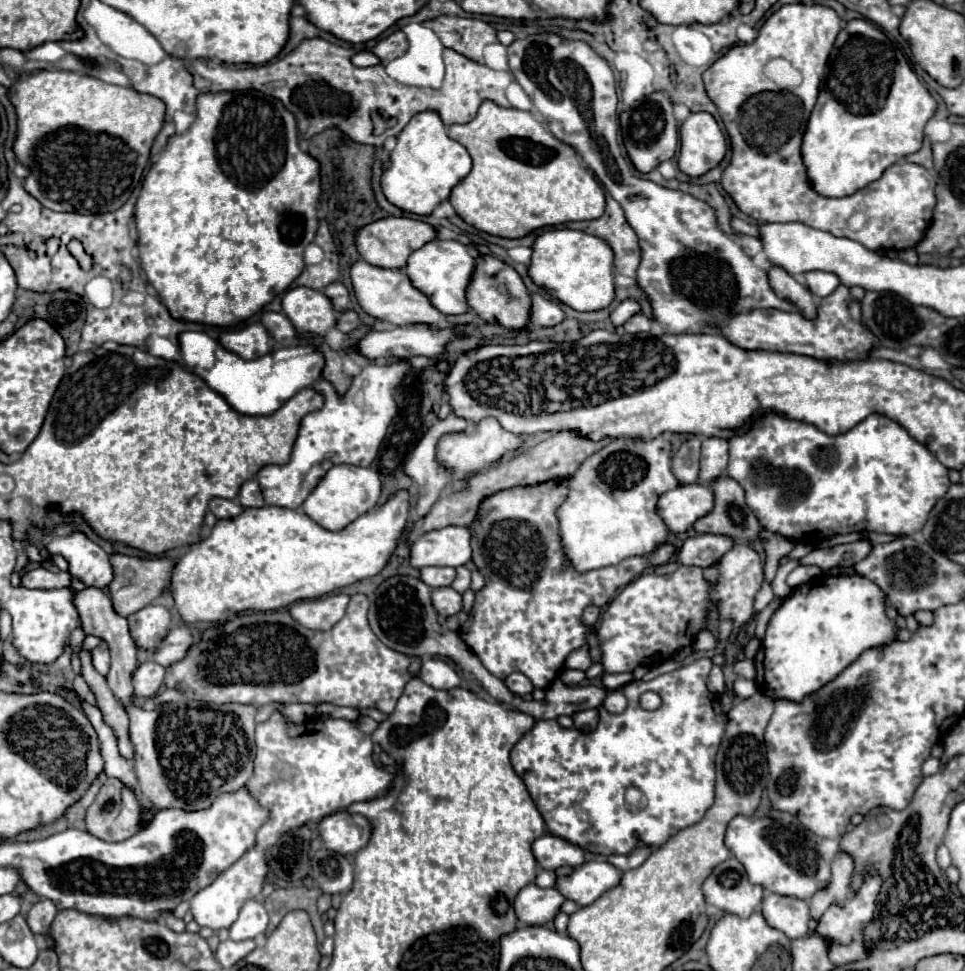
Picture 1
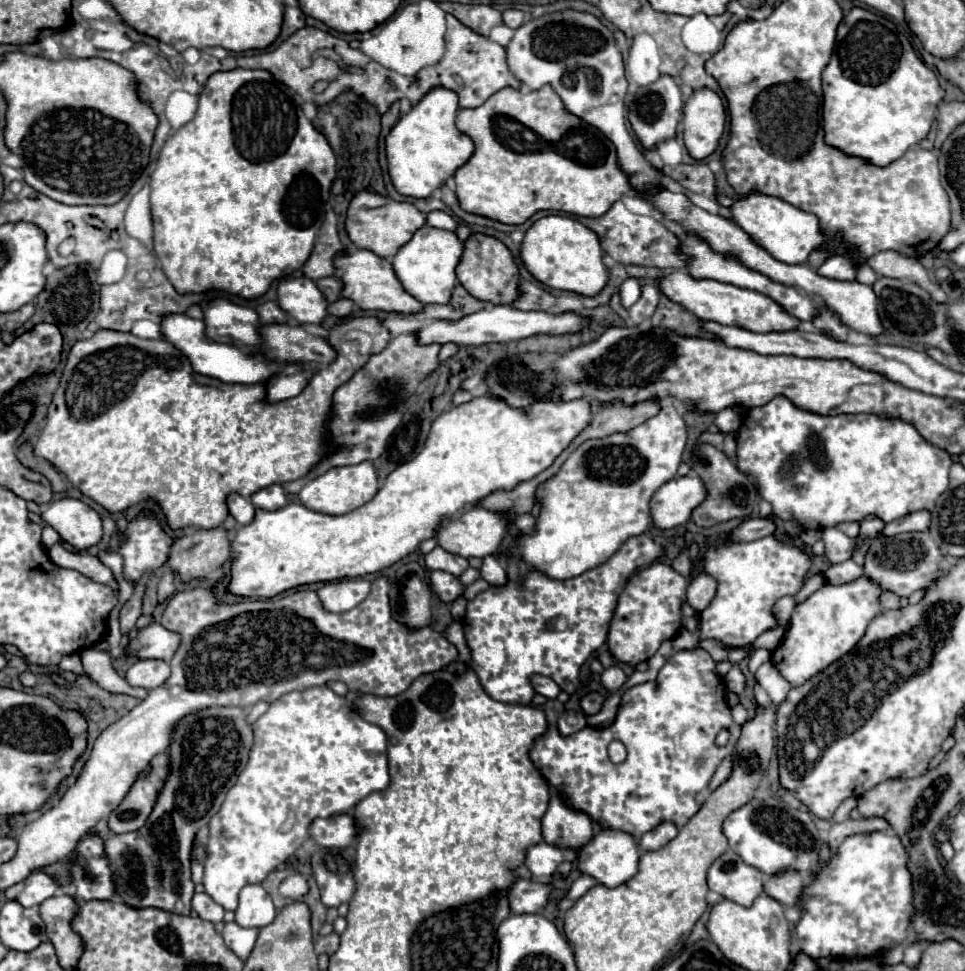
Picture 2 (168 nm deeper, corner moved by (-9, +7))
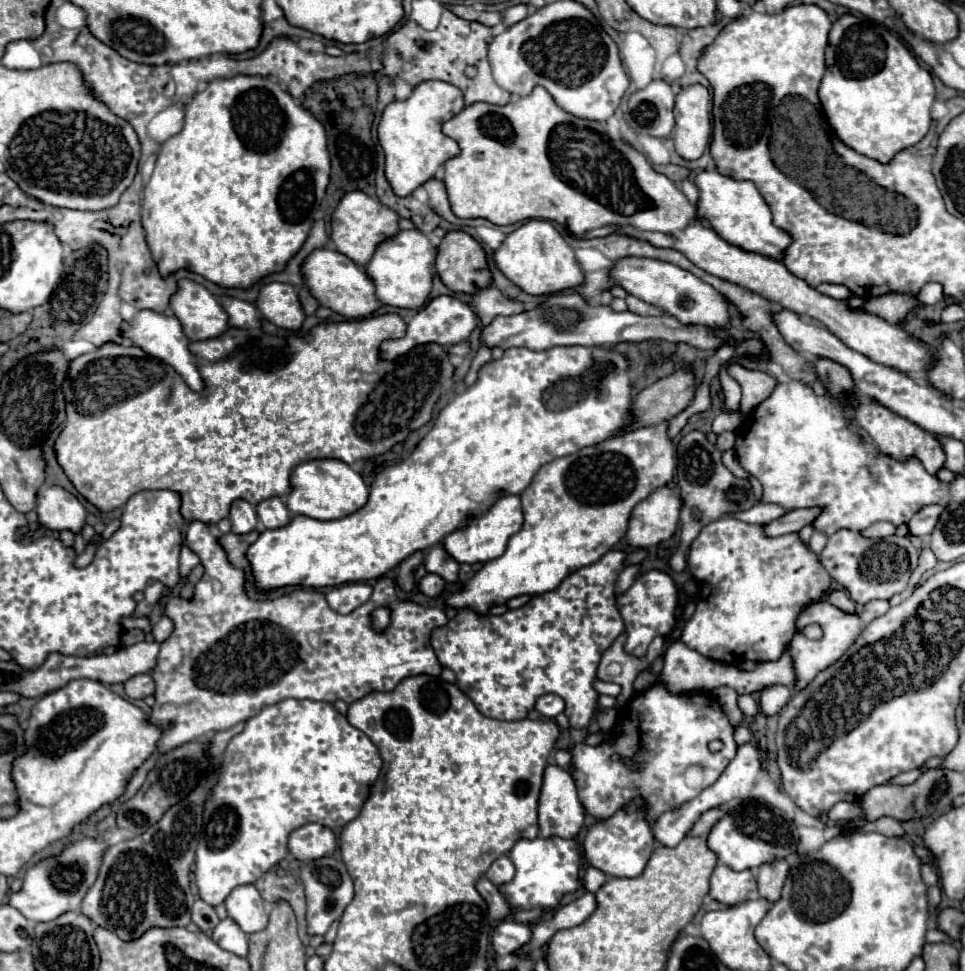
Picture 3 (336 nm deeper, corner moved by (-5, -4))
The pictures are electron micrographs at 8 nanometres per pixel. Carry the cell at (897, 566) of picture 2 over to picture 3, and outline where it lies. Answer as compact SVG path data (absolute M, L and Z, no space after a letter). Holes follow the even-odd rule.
M841 529L833 533L821 553L821 565L825 571L843 587L849 589L851 599L861 607L873 599L891 599L903 593L911 571L919 563L919 551L907 537L885 537L885 539L865 539L857 531Z

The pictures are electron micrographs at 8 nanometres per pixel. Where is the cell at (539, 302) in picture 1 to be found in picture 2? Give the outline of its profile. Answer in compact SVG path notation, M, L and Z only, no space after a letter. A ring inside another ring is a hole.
M519 282L517 292L519 296L511 302L511 306L519 310L539 310L539 308L551 310L555 304L555 298L533 282Z

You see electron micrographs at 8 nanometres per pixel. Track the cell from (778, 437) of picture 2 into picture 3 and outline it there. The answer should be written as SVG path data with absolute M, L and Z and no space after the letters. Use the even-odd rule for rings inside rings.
M795 379L779 383L775 391L741 423L735 441L735 453L739 465L763 485L763 503L777 503L785 511L823 507L823 515L815 519L813 529L825 533L827 537L839 529L863 531L877 521L889 521L899 527L909 523L909 519L921 507L939 503L941 481L927 473L919 459L907 459L899 463L897 459L883 455L839 403L827 395L817 395L809 385Z

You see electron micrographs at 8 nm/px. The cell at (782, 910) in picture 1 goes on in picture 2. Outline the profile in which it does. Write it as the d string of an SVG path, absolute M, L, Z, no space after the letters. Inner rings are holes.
M783 870L779 874L765 876L763 882L763 892L775 896L775 900L779 900L789 908L795 908L801 888L803 888L803 876L797 870Z

